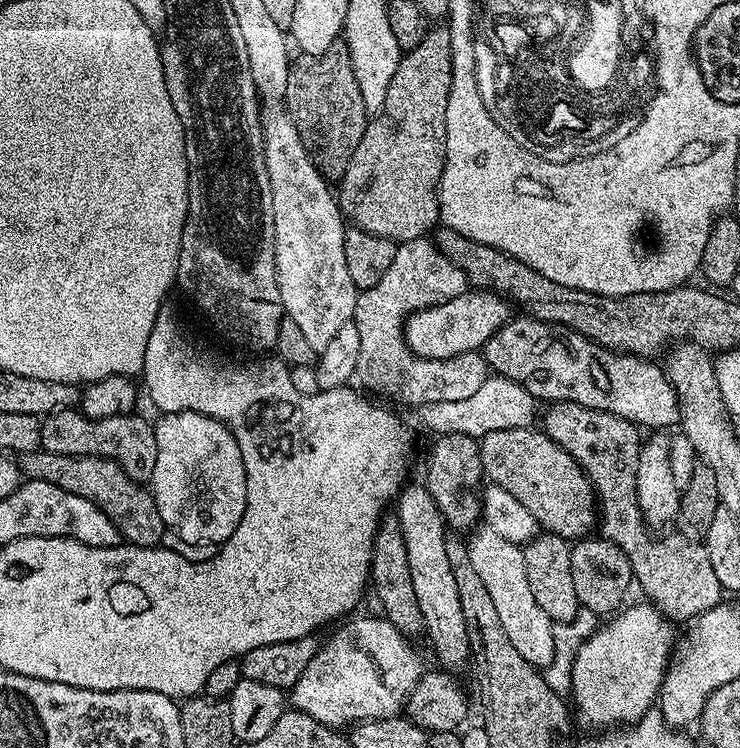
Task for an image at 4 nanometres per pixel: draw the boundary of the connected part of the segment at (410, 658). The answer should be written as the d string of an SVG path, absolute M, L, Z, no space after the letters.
M352 620L341 623L340 630L316 649L314 658L302 670L298 682L290 690L290 704L297 712L304 712L320 724L327 724L333 730L343 729L343 724L355 726L368 720L390 720L401 715L408 695L412 693L422 675L420 660L412 653L409 641L390 622L377 620Z

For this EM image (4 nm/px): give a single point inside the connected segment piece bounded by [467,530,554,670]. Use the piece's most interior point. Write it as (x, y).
(501, 564)

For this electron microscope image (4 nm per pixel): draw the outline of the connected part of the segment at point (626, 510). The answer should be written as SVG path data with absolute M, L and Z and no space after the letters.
M560 402L549 408L552 409L544 416L542 431L565 448L588 473L598 497L599 535L614 541L627 554L635 583L648 595L645 596L647 603L672 622L695 621L697 616L721 603L722 589L703 543L685 536L680 530L669 531L664 534L669 536L661 540L648 540L650 532L640 514L636 493L641 429L618 414L581 404Z

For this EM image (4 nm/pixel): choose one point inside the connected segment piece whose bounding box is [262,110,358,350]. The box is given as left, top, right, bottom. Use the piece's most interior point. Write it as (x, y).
(314, 283)

